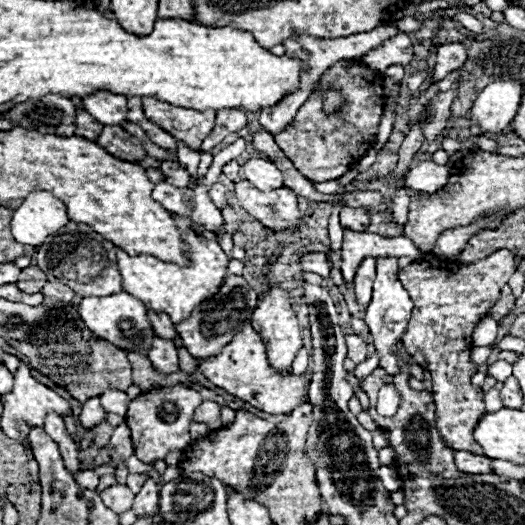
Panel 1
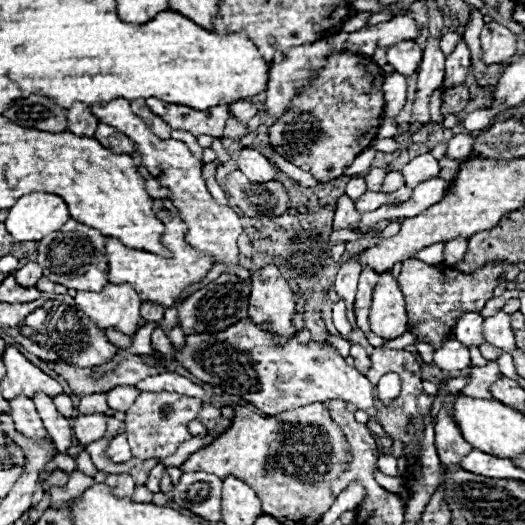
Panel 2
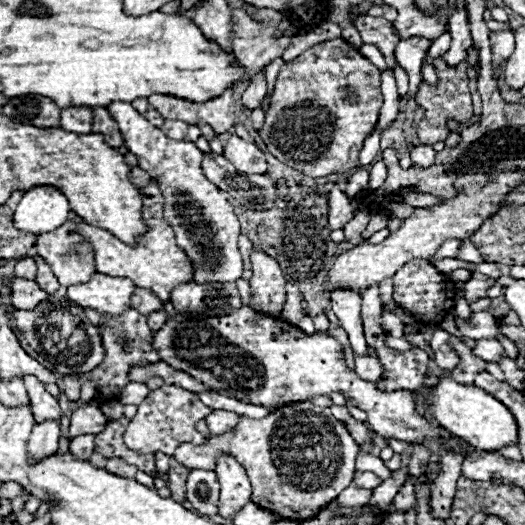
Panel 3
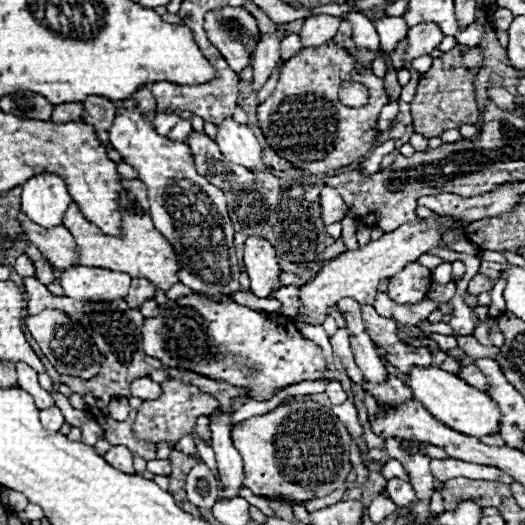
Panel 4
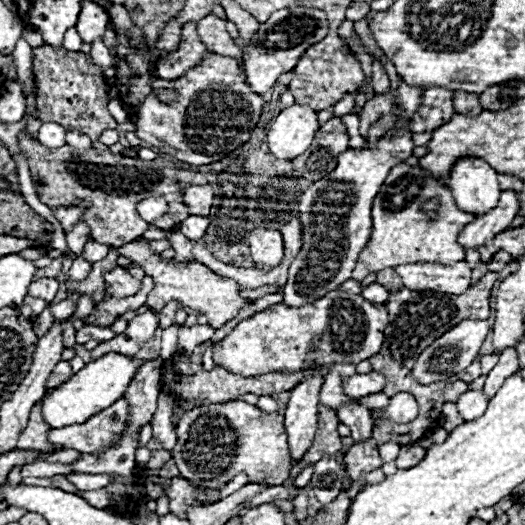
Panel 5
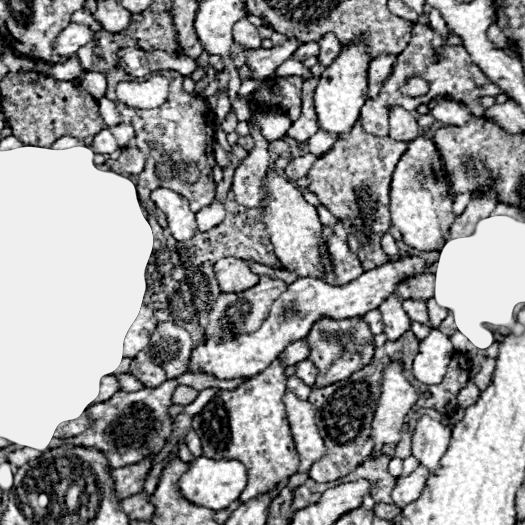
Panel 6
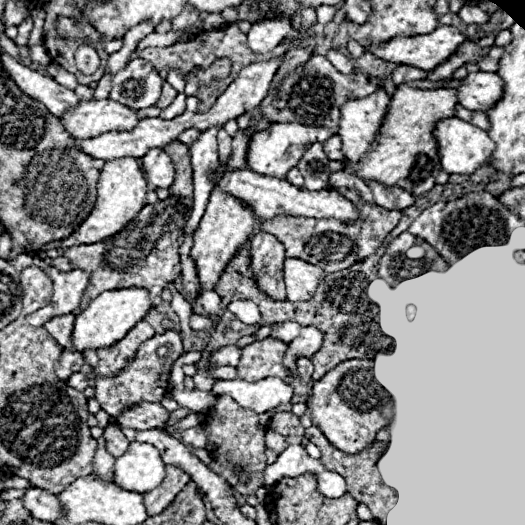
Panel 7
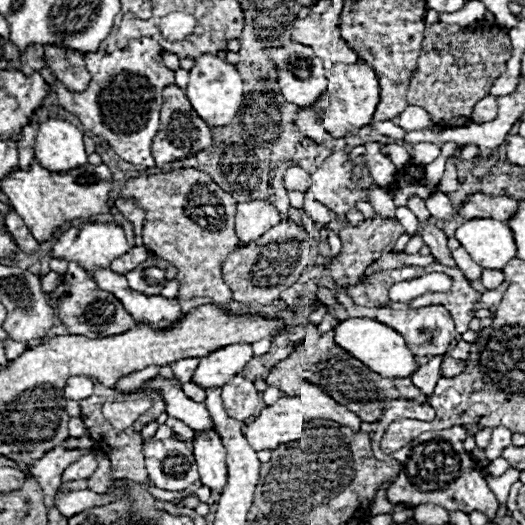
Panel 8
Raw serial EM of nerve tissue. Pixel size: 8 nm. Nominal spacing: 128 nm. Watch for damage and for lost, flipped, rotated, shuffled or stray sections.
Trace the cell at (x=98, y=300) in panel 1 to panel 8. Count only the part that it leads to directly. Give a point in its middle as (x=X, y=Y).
(x=93, y=246)

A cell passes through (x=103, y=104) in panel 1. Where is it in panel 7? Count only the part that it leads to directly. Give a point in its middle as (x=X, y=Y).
(x=269, y=196)

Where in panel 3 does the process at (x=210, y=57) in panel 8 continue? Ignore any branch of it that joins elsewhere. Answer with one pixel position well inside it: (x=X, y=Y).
(x=248, y=158)

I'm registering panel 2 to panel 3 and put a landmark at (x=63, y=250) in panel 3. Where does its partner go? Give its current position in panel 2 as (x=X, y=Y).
(x=63, y=250)

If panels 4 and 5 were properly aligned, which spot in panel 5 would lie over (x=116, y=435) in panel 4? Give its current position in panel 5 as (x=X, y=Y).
(x=408, y=435)

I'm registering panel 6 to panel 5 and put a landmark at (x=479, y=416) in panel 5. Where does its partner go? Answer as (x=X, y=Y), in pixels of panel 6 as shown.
(x=458, y=443)

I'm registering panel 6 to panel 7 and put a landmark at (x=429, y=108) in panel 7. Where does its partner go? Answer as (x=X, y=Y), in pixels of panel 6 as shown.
(x=250, y=489)

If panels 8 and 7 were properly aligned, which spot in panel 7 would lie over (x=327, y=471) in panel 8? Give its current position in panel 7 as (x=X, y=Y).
(x=44, y=202)

